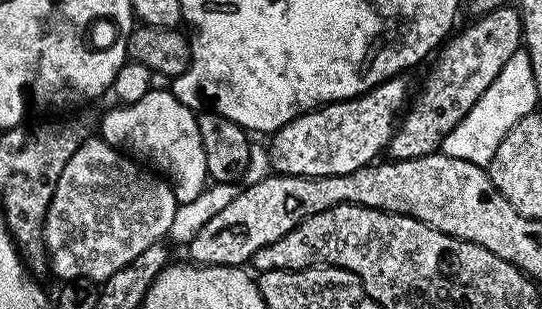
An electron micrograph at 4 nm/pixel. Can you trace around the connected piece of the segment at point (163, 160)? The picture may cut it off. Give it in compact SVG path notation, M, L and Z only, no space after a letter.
M151 89L133 104L113 105L98 119L98 135L125 155L147 165L172 184L177 204L193 201L209 182L206 153L198 133L197 112L179 100L179 94L168 89Z

